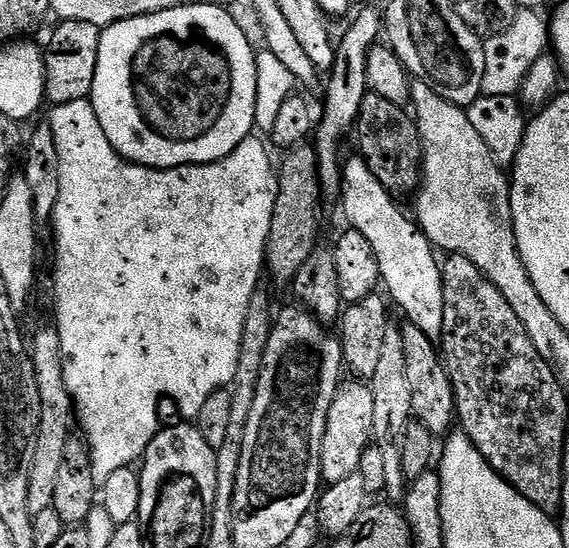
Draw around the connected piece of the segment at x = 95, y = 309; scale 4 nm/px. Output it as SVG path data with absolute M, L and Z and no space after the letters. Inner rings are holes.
M86 98L61 103L50 107L49 125L57 148L59 161L59 195L55 210L51 213L49 225L55 229L55 319L53 325L61 336L65 368L65 384L75 403L77 426L84 430L87 447L91 450L93 480L101 488L117 468L138 463L146 454L149 444L161 429L159 422L159 401L172 398L179 405L184 419L194 420L201 412L205 400L213 392L230 387L237 376L237 356L241 356L241 332L245 332L245 316L249 312L249 300L260 289L259 277L265 274L267 237L271 231L273 208L279 195L279 180L276 163L271 163L268 143L258 136L252 136L237 144L229 156L204 166L178 166L168 170L154 170L127 162L109 144L93 112L93 104Z

